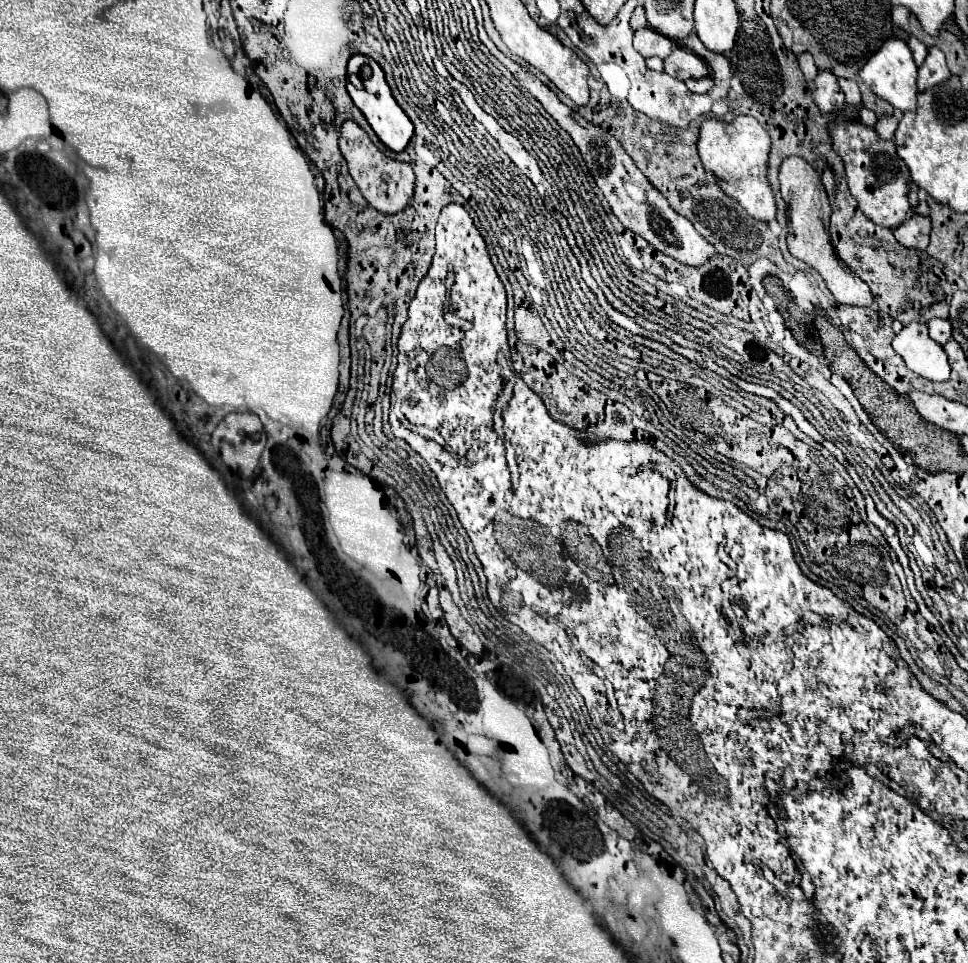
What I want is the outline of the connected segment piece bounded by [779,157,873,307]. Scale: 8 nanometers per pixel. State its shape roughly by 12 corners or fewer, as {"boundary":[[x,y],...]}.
{"boundary":[[805,159],[779,169],[789,205],[789,251],[839,303],[871,307],[873,293],[829,239],[831,205]]}

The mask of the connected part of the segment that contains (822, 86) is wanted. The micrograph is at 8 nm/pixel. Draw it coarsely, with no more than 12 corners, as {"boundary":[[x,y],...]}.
{"boundary":[[831,71],[815,77],[813,99],[821,113],[843,109],[845,97]]}

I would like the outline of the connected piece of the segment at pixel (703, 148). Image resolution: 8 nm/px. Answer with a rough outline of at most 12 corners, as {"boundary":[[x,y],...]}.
{"boundary":[[755,117],[703,121],[703,167],[753,219],[777,217]]}

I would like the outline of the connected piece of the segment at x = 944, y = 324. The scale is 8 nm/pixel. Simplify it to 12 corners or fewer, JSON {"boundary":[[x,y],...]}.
{"boundary":[[931,319],[929,335],[945,345],[951,339],[947,319]]}

